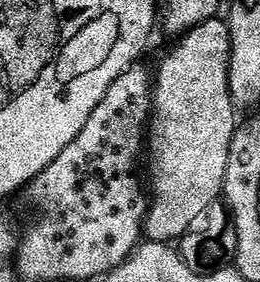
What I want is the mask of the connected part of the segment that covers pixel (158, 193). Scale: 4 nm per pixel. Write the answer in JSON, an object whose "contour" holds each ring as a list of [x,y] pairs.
{"contour":[[[220,17],[207,20],[203,24],[196,26],[191,32],[180,35],[178,42],[181,43],[162,60],[161,67],[155,70],[153,112],[149,119],[147,131],[147,162],[149,158],[149,170],[153,173],[153,194],[151,190],[151,201],[147,206],[143,234],[148,241],[158,244],[173,244],[184,238],[185,233],[195,224],[195,220],[202,218],[207,212],[207,208],[211,208],[211,204],[222,197],[225,188],[225,177],[227,176],[227,164],[231,156],[231,140],[237,134],[239,125],[239,117],[237,118],[239,110],[238,107],[233,105],[233,97],[229,87],[229,65],[231,64],[231,48],[233,45],[231,44],[231,32],[229,31],[228,21],[222,20]]]}

